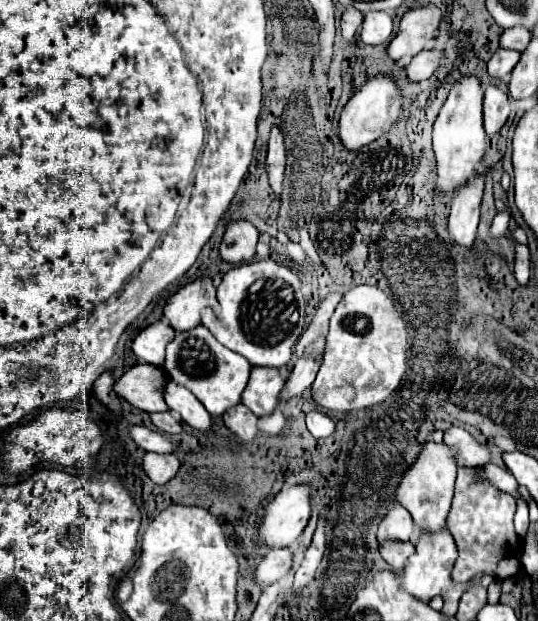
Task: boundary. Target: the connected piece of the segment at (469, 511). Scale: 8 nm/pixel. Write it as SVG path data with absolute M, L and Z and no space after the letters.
M459 467L453 509L449 513L449 531L457 543L459 557L453 567L453 581L469 581L479 573L491 575L497 581L511 579L521 571L519 553L511 557L509 537L513 535L515 499L509 493L499 491L489 481L471 483L471 467Z

